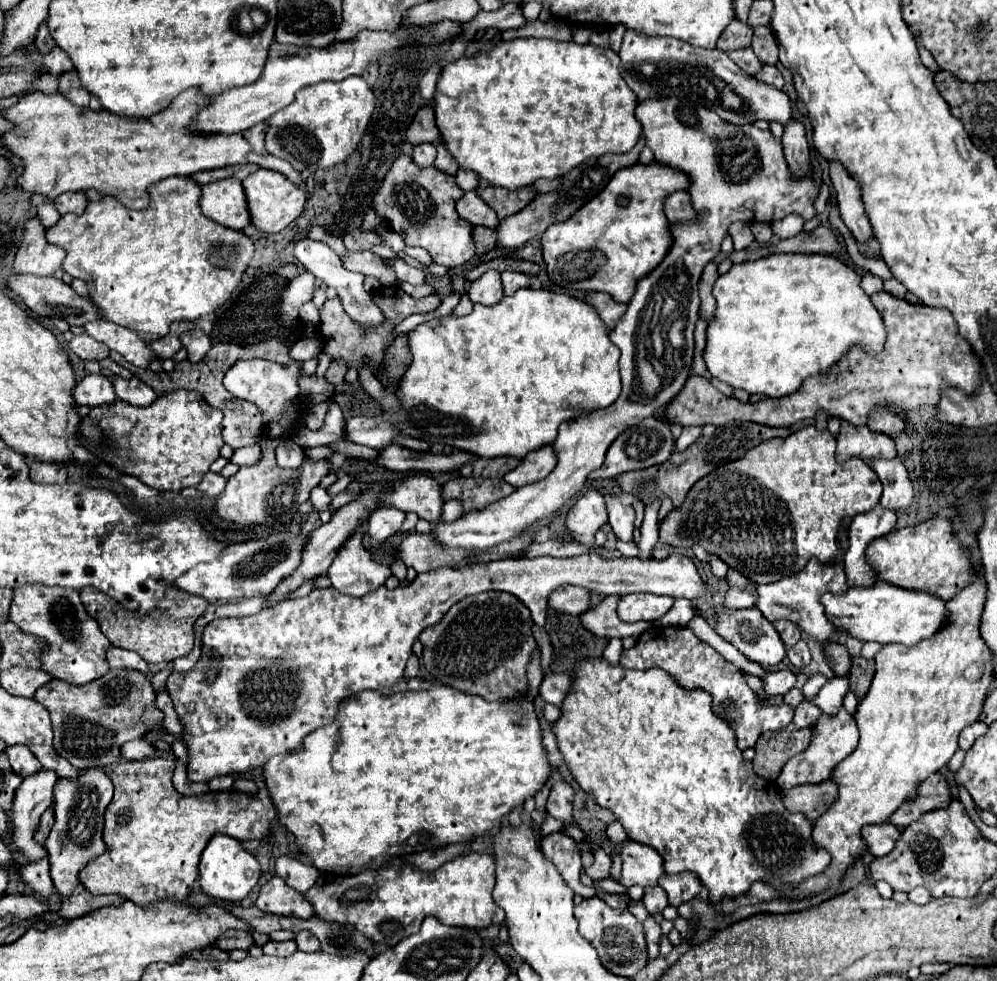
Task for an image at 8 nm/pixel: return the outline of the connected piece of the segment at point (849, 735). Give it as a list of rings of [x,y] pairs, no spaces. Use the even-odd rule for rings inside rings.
[[[842,709],[836,717],[822,715],[822,717],[818,719],[818,723],[812,727],[812,743],[810,743],[810,747],[808,747],[804,753],[792,757],[792,759],[784,765],[780,777],[776,779],[776,785],[778,785],[782,791],[786,791],[786,789],[792,789],[792,787],[796,787],[796,785],[826,781],[826,779],[830,777],[832,769],[840,763],[840,759],[848,757],[848,755],[856,749],[856,745],[858,745],[858,727],[856,727],[854,717],[852,717],[848,711]]]

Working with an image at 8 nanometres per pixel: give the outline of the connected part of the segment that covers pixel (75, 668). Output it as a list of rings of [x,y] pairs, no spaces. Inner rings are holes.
[[[24,585],[24,589],[14,589],[10,619],[22,633],[40,637],[48,643],[48,647],[42,651],[42,669],[50,677],[62,679],[70,685],[84,685],[110,671],[106,651],[112,647],[112,643],[100,631],[98,621],[88,615],[78,591],[48,589],[46,585]],[[62,643],[72,643],[76,651],[62,651]]]

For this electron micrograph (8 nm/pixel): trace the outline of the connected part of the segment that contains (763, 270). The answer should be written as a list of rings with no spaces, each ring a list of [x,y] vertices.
[[[776,253],[772,257],[762,257],[756,261],[746,261],[740,265],[732,265],[732,269],[726,275],[720,275],[718,281],[714,283],[714,297],[716,297],[716,319],[708,325],[706,331],[706,349],[704,349],[704,361],[708,367],[708,373],[724,383],[728,383],[730,387],[740,387],[746,389],[748,393],[762,393],[766,397],[786,397],[790,393],[796,393],[804,379],[808,377],[824,377],[828,371],[834,371],[834,367],[840,363],[840,359],[854,347],[864,349],[868,355],[878,355],[884,349],[886,343],[886,327],[884,321],[880,317],[880,313],[876,311],[876,307],[870,303],[870,297],[864,293],[864,289],[860,287],[860,275],[856,273],[854,267],[846,265],[844,261],[840,261],[838,257],[832,255],[820,255],[820,253],[812,253],[812,255],[804,255],[804,253]]]

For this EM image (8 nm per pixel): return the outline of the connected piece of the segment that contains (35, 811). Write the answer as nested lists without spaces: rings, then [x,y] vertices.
[[[42,769],[40,773],[34,773],[32,777],[26,777],[22,781],[22,785],[16,789],[14,793],[14,801],[12,801],[12,809],[8,811],[10,815],[10,823],[12,823],[12,841],[18,849],[18,853],[22,853],[28,861],[40,861],[46,857],[46,849],[34,839],[34,833],[38,829],[38,823],[40,823],[40,815],[50,807],[50,803],[54,801],[54,795],[52,795],[52,787],[54,783],[58,781],[56,773],[48,771],[48,769]]]

